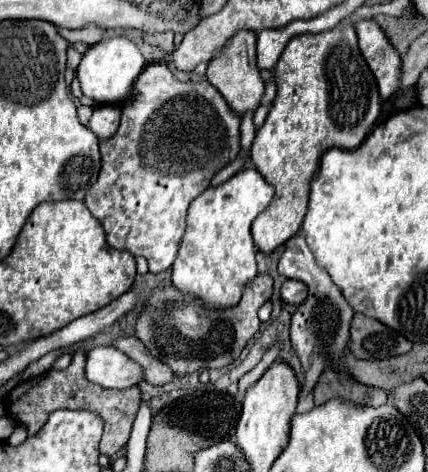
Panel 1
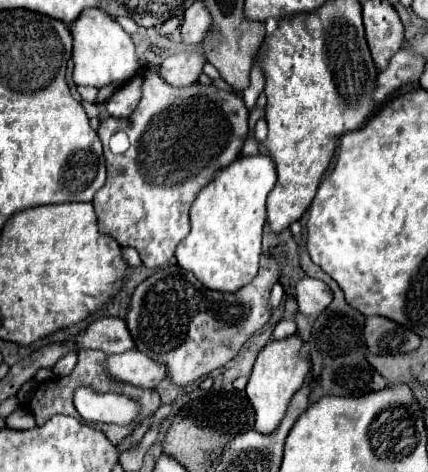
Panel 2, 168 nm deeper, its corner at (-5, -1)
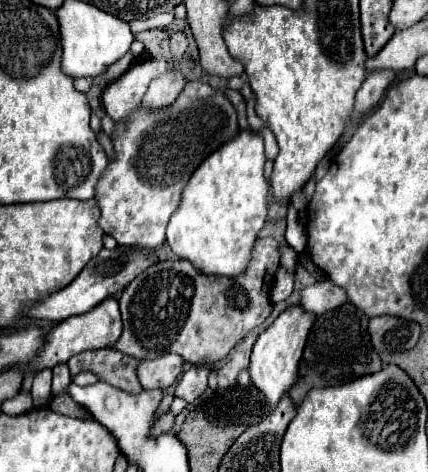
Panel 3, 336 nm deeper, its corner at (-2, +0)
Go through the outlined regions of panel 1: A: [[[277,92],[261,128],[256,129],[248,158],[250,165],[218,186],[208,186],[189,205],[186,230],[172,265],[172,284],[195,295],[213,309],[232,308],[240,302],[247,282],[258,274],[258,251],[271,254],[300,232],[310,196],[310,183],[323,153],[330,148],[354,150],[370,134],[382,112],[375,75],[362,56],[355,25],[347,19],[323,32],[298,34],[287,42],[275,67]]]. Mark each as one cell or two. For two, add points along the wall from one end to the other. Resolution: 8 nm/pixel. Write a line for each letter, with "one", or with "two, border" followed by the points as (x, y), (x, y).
A: two, border (250, 164), (274, 189), (269, 203), (251, 222), (252, 239), (258, 250)

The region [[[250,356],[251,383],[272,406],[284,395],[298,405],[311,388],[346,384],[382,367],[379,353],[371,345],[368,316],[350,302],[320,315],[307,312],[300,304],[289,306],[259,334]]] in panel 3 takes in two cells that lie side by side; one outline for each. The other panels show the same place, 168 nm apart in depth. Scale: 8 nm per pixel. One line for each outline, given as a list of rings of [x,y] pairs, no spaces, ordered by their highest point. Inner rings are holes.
[[[348,302],[326,314],[316,315],[303,350],[298,378],[286,395],[294,405],[298,405],[311,388],[346,384],[347,381],[359,379],[359,376],[378,372],[381,367],[379,353],[371,345],[368,316]]]
[[[300,304],[289,306],[255,340],[250,355],[248,373],[251,376],[251,383],[264,394],[270,405],[278,404],[280,399],[289,391],[289,388],[295,384],[307,337],[315,320],[316,315],[304,310]]]

